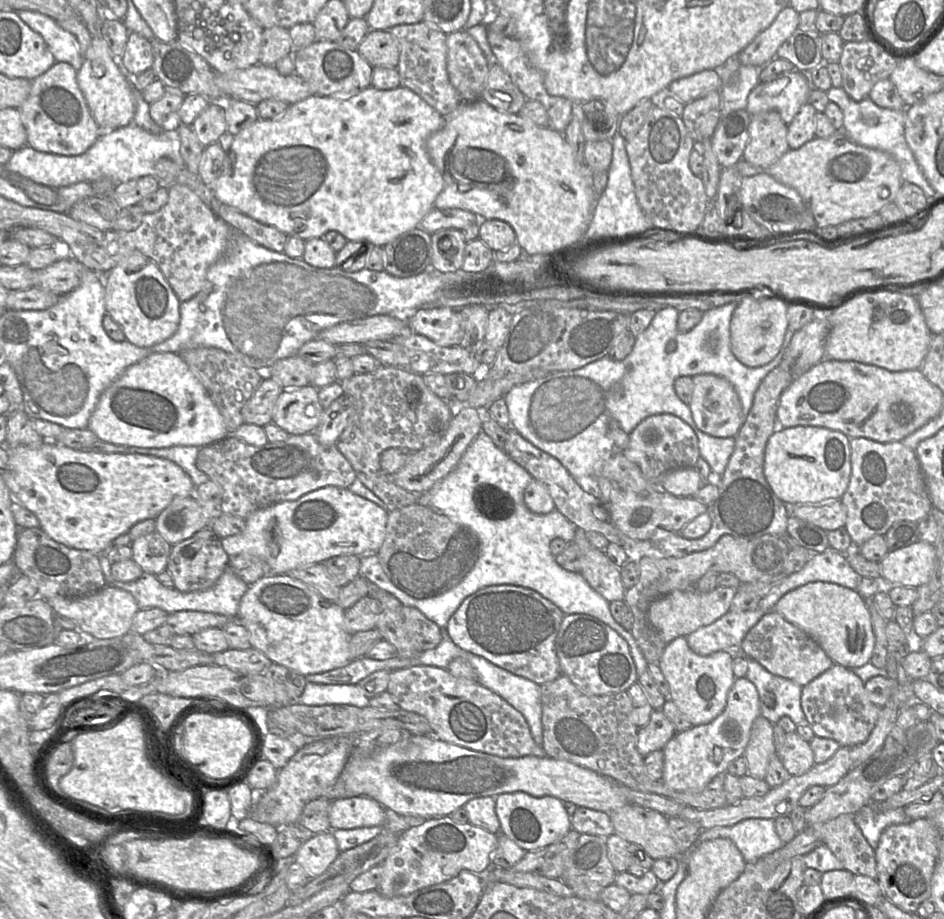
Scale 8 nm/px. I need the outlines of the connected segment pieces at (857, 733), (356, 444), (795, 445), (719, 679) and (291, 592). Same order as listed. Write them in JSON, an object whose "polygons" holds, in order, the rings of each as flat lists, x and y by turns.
{"polygons":[[[834,664,802,687,801,707,815,736,833,739,843,747,864,743,881,712,881,708,869,700,865,683,852,669,839,664]],[[381,365,374,372,355,373,340,383,342,384,343,394,352,398,352,415,336,443,338,450,351,464,358,480,385,504,385,509,388,512,418,504,417,494,397,486,392,475,383,471,380,457,382,452,389,448,408,448,412,451,418,451,438,442,445,435,452,418,449,403,430,390,422,375,403,367]],[[814,426,777,427,764,453,764,476,774,494,784,504,817,507,828,500,841,500,851,475,850,438,840,431]],[[679,636,668,643,658,663,669,684,669,698,693,726,707,724,724,710,728,692,735,676,732,669,733,653,717,651,707,656,693,652,685,636]],[[267,575,248,586,243,595,236,621,249,632,251,648,262,652,272,663,308,677,347,666,353,661,351,636,344,625,345,611,335,602,328,602,314,589,289,575]]]}

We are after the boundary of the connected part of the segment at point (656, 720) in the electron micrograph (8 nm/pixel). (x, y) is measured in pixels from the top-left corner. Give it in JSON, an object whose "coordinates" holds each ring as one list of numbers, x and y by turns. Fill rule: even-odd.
{"coordinates":[[656,709,652,712,649,722,639,728,637,750,643,757,655,750,662,750,676,733,673,723,662,709]]}

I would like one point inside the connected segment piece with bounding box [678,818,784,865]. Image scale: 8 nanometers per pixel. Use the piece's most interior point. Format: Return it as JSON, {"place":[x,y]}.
{"place":[754,837]}

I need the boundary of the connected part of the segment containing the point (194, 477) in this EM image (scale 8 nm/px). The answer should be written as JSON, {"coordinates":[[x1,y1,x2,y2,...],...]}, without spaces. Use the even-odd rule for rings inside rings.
{"coordinates":[[172,446,166,448,129,447,124,453,137,453,170,460,181,467,190,477,195,487,210,478,196,467,196,458,200,448,197,446]]}

